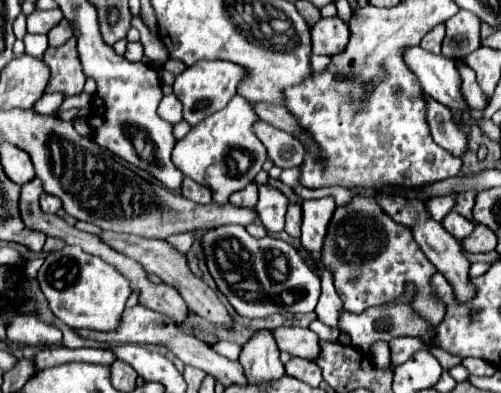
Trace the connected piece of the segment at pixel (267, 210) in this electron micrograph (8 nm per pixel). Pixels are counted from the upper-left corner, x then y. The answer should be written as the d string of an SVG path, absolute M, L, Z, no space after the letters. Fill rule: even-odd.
M270 184L258 186L258 204L256 212L270 232L282 232L284 230L284 214L288 208L288 198Z

